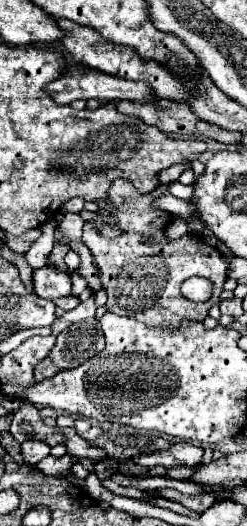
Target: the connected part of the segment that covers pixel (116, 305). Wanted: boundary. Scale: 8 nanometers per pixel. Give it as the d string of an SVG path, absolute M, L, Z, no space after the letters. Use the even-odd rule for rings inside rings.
M116 180L108 190L108 206L118 206L116 216L118 228L124 230L120 238L108 240L102 234L96 232L94 222L88 220L84 226L82 242L90 248L94 262L98 266L98 276L102 282L102 288L108 294L108 312L118 316L130 316L134 320L140 320L148 328L172 328L176 330L180 322L186 318L190 322L202 322L208 316L208 310L214 304L220 304L220 292L222 284L226 282L228 274L228 262L222 258L222 254L206 244L198 236L182 236L180 240L166 242L164 240L164 228L168 224L168 214L154 210L152 200L166 194L168 186L158 186L150 194L138 194L138 190L128 180ZM142 238L152 238L150 244L142 242ZM190 276L202 276L208 278L214 284L210 300L196 304L180 296L180 284Z

